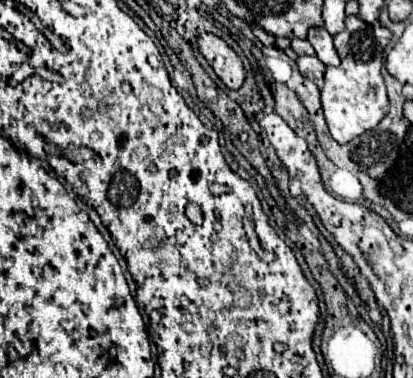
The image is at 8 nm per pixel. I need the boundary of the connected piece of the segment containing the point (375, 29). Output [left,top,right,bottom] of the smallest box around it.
[322,16,392,144]

